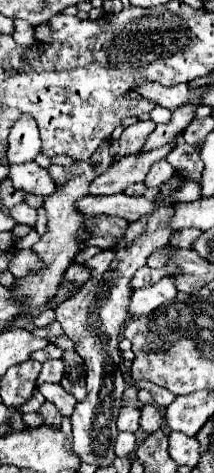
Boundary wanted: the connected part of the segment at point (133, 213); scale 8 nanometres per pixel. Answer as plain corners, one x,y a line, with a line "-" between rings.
121,192
111,196
85,196
81,198
81,202
77,202
77,210
89,216
111,214
135,222
137,218
153,214
153,210
157,210
157,204
147,200
145,196
127,196
125,192

